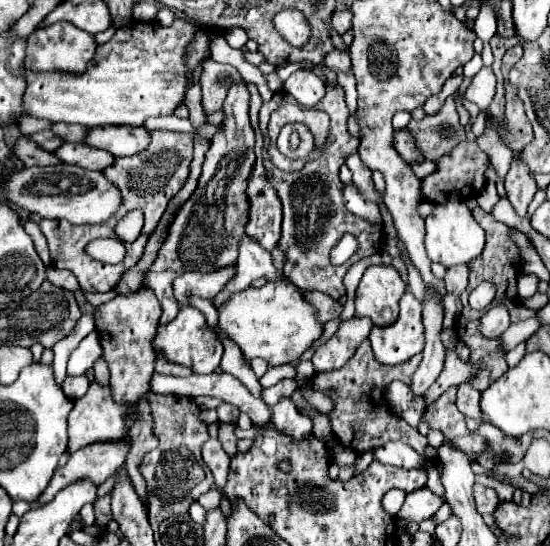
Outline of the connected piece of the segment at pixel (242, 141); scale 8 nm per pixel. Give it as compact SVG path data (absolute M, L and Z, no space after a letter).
M246 83L232 85L224 101L224 121L222 135L214 137L202 165L202 175L192 197L176 213L168 237L158 251L158 259L146 273L146 285L156 293L162 305L160 325L172 321L178 315L178 303L172 297L172 281L186 271L214 273L236 265L238 245L246 235L246 221L250 217L250 201L246 197L246 185L256 161L256 137L248 119L250 93Z

